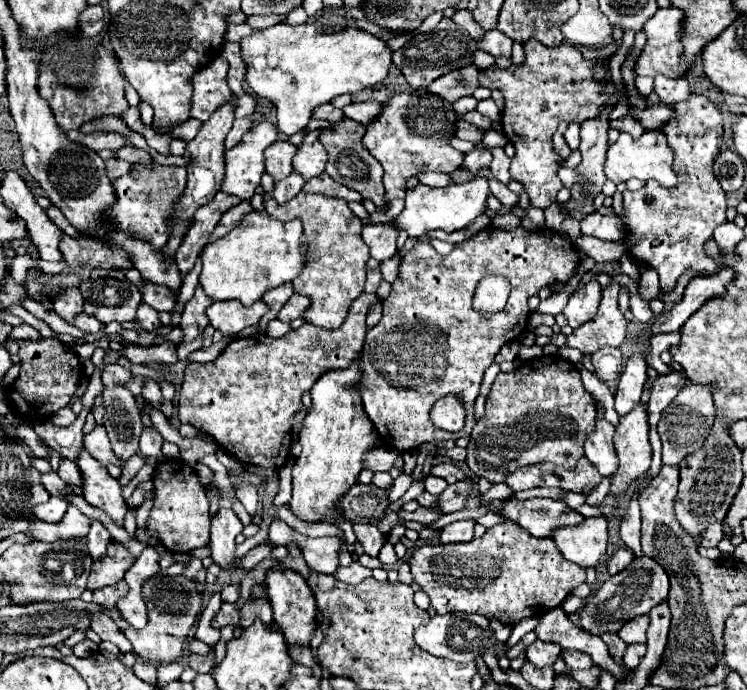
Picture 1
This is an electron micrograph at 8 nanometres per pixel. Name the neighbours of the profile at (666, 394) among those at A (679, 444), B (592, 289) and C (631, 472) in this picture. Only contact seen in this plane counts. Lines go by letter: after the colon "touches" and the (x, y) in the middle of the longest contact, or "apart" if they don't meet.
A: touches (669, 403)
B: apart
C: touches (647, 416)

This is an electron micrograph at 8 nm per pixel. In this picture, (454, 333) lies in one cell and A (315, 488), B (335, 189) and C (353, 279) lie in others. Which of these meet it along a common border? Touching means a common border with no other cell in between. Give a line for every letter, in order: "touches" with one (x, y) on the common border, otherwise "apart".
A: touches (361, 399)
B: apart
C: apart

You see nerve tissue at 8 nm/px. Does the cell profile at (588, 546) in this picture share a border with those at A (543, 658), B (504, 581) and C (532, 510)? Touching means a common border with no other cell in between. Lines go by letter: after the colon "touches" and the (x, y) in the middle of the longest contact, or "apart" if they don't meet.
A: apart
B: touches (564, 556)
C: touches (567, 526)

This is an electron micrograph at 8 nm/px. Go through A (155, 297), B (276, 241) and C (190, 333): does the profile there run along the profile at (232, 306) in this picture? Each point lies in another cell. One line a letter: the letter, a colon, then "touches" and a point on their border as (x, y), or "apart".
A: apart
B: touches (237, 299)
C: touches (206, 314)

